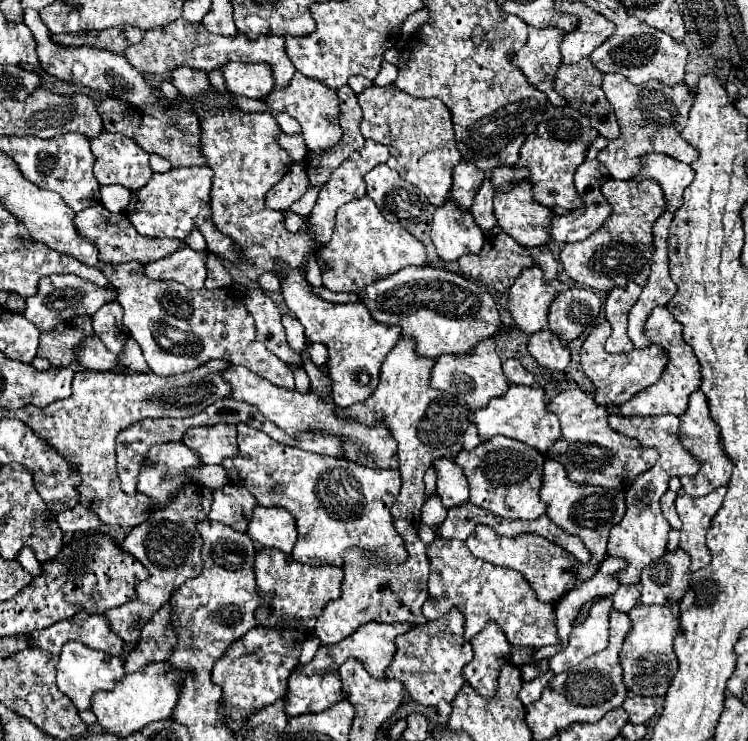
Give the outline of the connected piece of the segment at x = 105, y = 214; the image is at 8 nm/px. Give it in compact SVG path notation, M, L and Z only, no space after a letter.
M96 204L96 206L90 206L90 208L82 210L82 212L78 212L76 218L74 218L74 224L76 224L76 230L82 236L86 236L88 240L92 240L98 246L100 262L104 262L104 264L126 264L126 262L132 262L132 260L154 262L154 260L160 260L160 258L176 252L178 248L186 246L186 244L182 244L178 240L144 238L134 230L134 226L130 224L126 214L112 214L102 204Z

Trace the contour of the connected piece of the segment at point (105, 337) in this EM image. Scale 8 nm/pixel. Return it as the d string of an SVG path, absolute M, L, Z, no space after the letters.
M110 302L104 304L94 316L92 316L92 326L96 336L104 342L104 346L110 352L120 354L122 346L126 344L128 328L122 324L122 306L118 302Z

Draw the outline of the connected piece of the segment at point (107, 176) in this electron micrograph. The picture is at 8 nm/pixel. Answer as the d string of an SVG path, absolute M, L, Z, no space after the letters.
M102 132L90 142L96 156L94 178L98 184L120 184L130 192L148 184L152 176L148 156L134 140Z

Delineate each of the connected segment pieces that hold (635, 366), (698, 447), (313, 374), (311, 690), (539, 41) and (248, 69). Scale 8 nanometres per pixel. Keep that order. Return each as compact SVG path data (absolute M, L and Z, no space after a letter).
M604 320L584 340L582 350L580 350L580 362L582 362L584 374L596 386L596 396L594 396L596 404L614 406L614 404L628 402L636 392L652 386L664 372L668 358L666 358L666 352L662 348L658 348L656 344L652 344L650 348L644 348L644 350L632 350L630 354L610 354L604 350L604 342L608 336L610 336L610 322Z
M696 390L690 396L688 410L686 410L686 414L680 416L680 441L689 452L698 456L698 462L702 464L698 474L682 476L682 488L686 490L686 494L696 498L696 496L704 496L704 494L716 490L718 486L728 486L728 480L732 474L732 464L730 464L730 458L726 456L726 452L722 448L720 428L716 426L716 422L710 416L708 402L706 402L706 396L702 390Z
M306 350L302 352L302 360L304 360L304 370L306 370L306 374L308 374L314 390L328 394L328 392L330 392L330 390L328 390L328 388L330 388L330 378L328 378L318 366L314 366L314 362L310 360L310 356L308 356Z
M338 670L312 676L292 672L292 676L288 678L286 714L302 716L302 714L324 712L332 704L346 698L348 696L342 692L342 678Z
M530 28L526 46L512 58L512 62L524 72L530 84L534 84L540 92L548 94L548 100L554 106L568 104L558 92L554 92L556 72L562 64L560 40L562 36L556 28Z
M230 62L222 68L222 72L232 94L262 100L276 88L268 64Z

